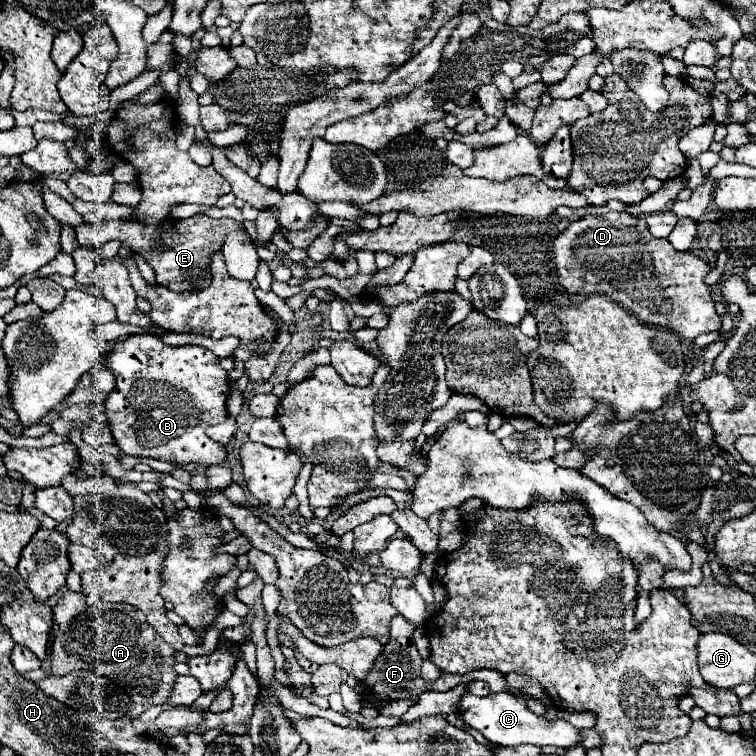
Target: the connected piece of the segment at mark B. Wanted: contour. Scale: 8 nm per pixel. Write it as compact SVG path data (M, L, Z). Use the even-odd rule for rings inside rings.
M133 334L127 340L115 344L107 356L107 366L115 374L117 386L109 394L107 422L111 426L117 446L129 456L147 456L173 464L183 462L203 462L203 464L229 464L227 448L211 440L205 430L227 422L227 396L229 396L229 378L227 370L217 364L217 356L199 346L167 346L153 334Z

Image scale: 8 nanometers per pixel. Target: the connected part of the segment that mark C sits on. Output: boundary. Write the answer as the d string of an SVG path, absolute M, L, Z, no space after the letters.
M491 692L489 696L473 696L473 694L465 694L461 698L461 706L459 706L459 714L463 718L465 724L473 726L475 730L479 730L491 744L497 746L517 746L517 744L535 744L535 746L573 746L581 740L579 730L573 728L569 722L565 720L545 720L543 716L533 714L523 696L513 696L509 692Z

